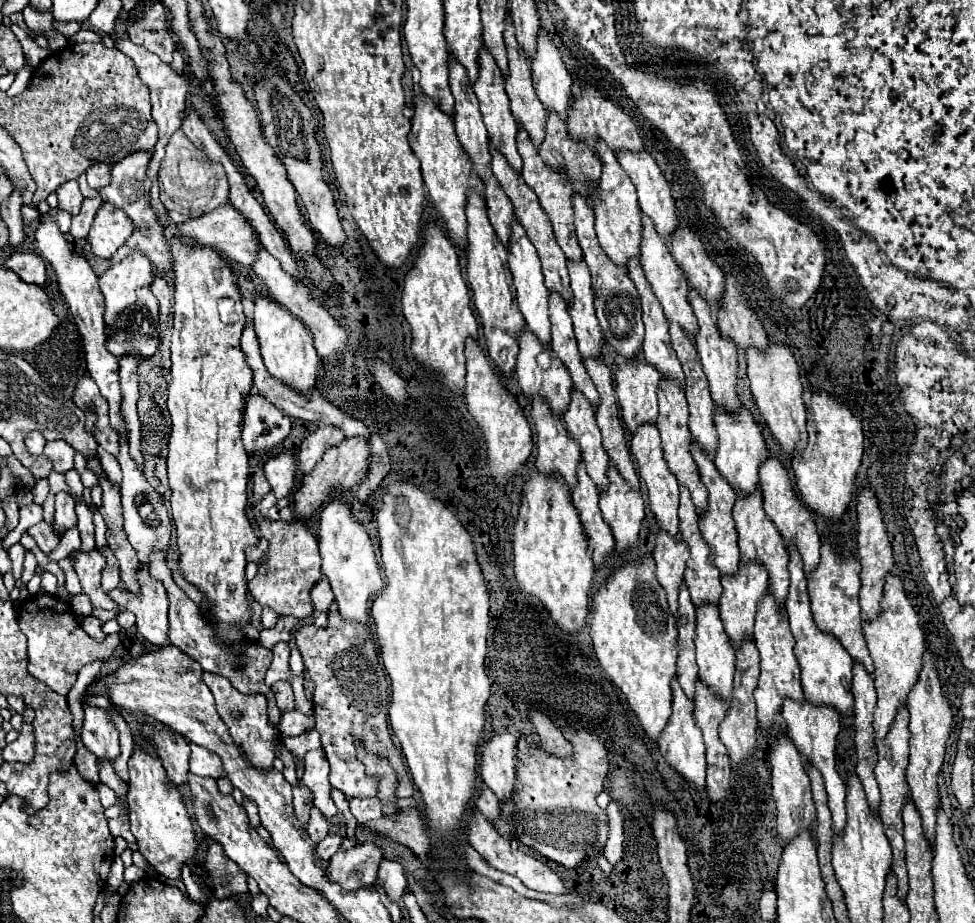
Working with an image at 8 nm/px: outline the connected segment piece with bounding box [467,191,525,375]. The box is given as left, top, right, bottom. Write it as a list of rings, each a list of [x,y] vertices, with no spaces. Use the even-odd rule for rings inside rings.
[[[467,193],[467,281],[473,289],[475,307],[483,321],[483,333],[489,349],[489,357],[497,363],[503,375],[511,375],[517,359],[517,337],[525,331],[525,319],[517,309],[517,297],[513,293],[513,279],[507,265],[507,247],[499,241],[493,225],[487,219],[485,197],[481,193]]]

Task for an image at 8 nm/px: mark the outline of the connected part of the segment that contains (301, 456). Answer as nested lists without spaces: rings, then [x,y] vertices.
[[[321,425],[317,431],[313,431],[301,445],[297,459],[299,459],[299,467],[303,473],[311,473],[313,467],[321,461],[323,453],[333,447],[339,445],[345,439],[345,435],[339,429],[333,429],[331,425]]]

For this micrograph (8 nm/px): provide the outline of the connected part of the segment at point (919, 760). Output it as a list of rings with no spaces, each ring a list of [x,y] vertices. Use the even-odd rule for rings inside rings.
[[[929,649],[923,653],[923,669],[919,673],[917,683],[909,691],[907,707],[911,713],[911,741],[909,741],[909,767],[907,767],[907,783],[913,795],[913,801],[917,805],[917,811],[921,813],[925,835],[929,841],[935,837],[935,819],[937,819],[937,807],[939,807],[939,795],[937,795],[937,777],[939,769],[943,765],[945,757],[945,745],[951,735],[951,723],[953,713],[947,703],[947,699],[941,695],[941,681],[935,667],[935,657]]]

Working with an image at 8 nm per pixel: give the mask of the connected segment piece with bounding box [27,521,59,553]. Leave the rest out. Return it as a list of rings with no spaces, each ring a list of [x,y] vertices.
[[[41,521],[41,523],[33,525],[33,527],[29,527],[27,533],[37,541],[39,549],[41,549],[43,553],[51,553],[51,551],[59,545],[59,537],[53,533],[51,525],[47,525],[45,521]]]

